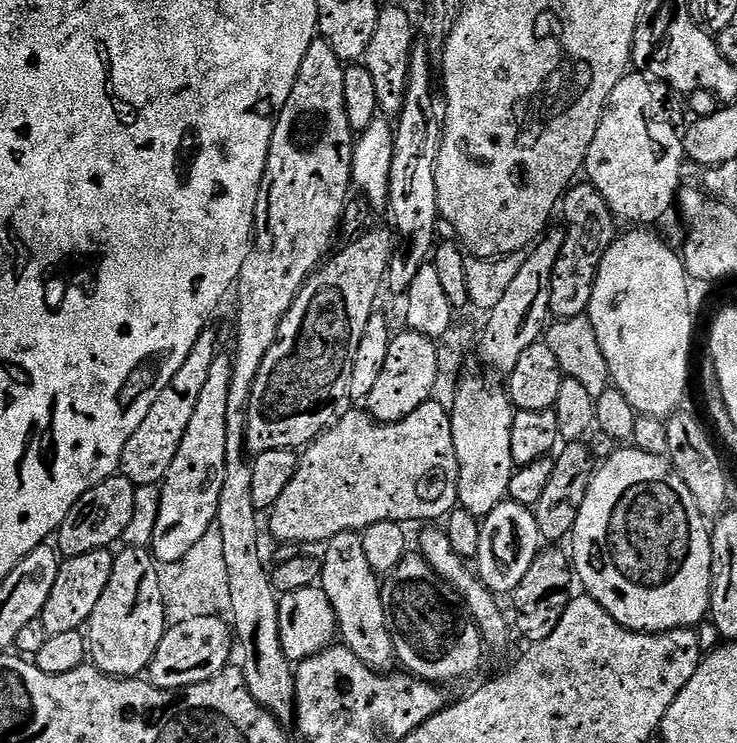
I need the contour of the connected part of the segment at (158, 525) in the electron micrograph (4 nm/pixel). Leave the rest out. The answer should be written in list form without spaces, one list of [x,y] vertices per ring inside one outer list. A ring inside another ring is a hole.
[[[217,354],[214,358],[214,366],[210,366],[210,374],[206,377],[206,386],[202,386],[202,395],[198,398],[198,406],[194,406],[194,415],[190,418],[190,426],[186,426],[186,434],[182,434],[182,446],[178,446],[178,454],[174,454],[174,462],[170,462],[170,470],[164,475],[160,489],[158,516],[154,524],[150,545],[153,557],[161,565],[179,565],[184,556],[193,549],[194,544],[206,533],[206,530],[210,529],[210,524],[216,522],[218,494],[222,492],[224,467],[226,466],[226,398],[231,377],[231,359],[227,355],[224,357],[224,354]]]

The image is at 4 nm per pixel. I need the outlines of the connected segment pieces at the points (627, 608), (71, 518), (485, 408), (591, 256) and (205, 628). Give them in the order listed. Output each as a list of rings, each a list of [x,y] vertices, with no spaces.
[[[624,446],[605,459],[592,473],[592,481],[586,490],[586,498],[578,509],[578,518],[570,537],[570,559],[575,575],[584,583],[583,591],[603,606],[617,622],[631,632],[669,632],[679,628],[695,629],[704,622],[712,607],[712,537],[706,518],[698,510],[690,490],[663,456],[646,454],[641,448]]]
[[[115,475],[98,482],[78,502],[74,502],[74,510],[66,514],[62,526],[54,533],[54,544],[61,557],[81,556],[94,550],[111,549],[112,543],[120,542],[123,531],[130,525],[134,516],[134,496],[137,485],[131,484],[125,476]]]
[[[465,375],[459,383],[459,391],[463,395],[459,394],[454,399],[454,408],[450,413],[454,450],[460,471],[456,498],[459,507],[465,508],[471,516],[477,518],[488,516],[494,506],[505,500],[514,471],[510,454],[514,407],[509,400],[509,393],[503,387],[500,388],[484,376]]]
[[[578,182],[569,187],[562,201],[562,212],[563,208],[568,228],[565,226],[562,250],[559,251],[554,273],[551,274],[548,309],[555,319],[569,320],[587,313],[601,258],[604,257],[604,249],[611,243],[616,232],[614,230],[616,220],[606,206],[605,199],[587,182]]]
[[[219,615],[196,617],[166,628],[154,658],[148,664],[146,679],[158,689],[180,691],[216,677],[230,663],[234,634],[229,623]]]

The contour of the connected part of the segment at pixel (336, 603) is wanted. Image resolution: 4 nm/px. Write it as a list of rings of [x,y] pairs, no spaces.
[[[343,532],[333,540],[323,545],[322,563],[320,566],[319,587],[324,589],[326,598],[330,598],[330,606],[336,615],[336,626],[339,639],[343,647],[349,648],[363,664],[370,666],[381,674],[387,673],[388,668],[397,659],[398,653],[394,650],[390,630],[386,622],[386,610],[382,606],[382,580],[377,573],[370,570],[370,564],[366,562],[366,554],[362,551],[362,542],[359,535],[354,532]]]

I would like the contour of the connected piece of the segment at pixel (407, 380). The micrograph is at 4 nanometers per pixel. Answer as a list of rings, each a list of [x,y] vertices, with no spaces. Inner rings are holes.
[[[404,330],[404,333],[397,333],[393,337],[382,373],[378,374],[377,383],[364,401],[375,422],[392,424],[394,421],[401,421],[430,399],[436,382],[436,345],[431,337],[411,330]]]

